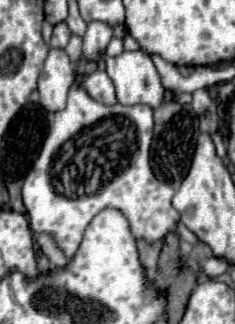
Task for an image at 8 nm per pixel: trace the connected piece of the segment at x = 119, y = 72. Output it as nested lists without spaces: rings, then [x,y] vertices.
[[[142,50],[122,52],[116,58],[106,58],[106,72],[116,88],[120,104],[148,104],[158,108],[164,98],[164,86],[150,56]]]

